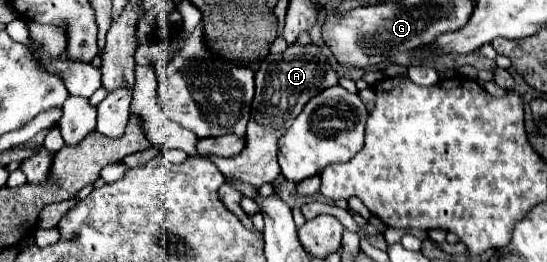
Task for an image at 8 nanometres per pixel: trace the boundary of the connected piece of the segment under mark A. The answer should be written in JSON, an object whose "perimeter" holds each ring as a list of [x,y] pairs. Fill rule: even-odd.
{"perimeter":[[[291,45],[279,55],[267,55],[261,69],[255,75],[255,99],[251,105],[251,119],[247,125],[247,147],[235,157],[209,157],[225,177],[235,177],[253,187],[263,183],[273,183],[281,169],[277,163],[277,139],[291,127],[293,119],[299,115],[303,105],[315,97],[319,91],[337,85],[337,73],[329,67],[323,49],[315,45]]]}

